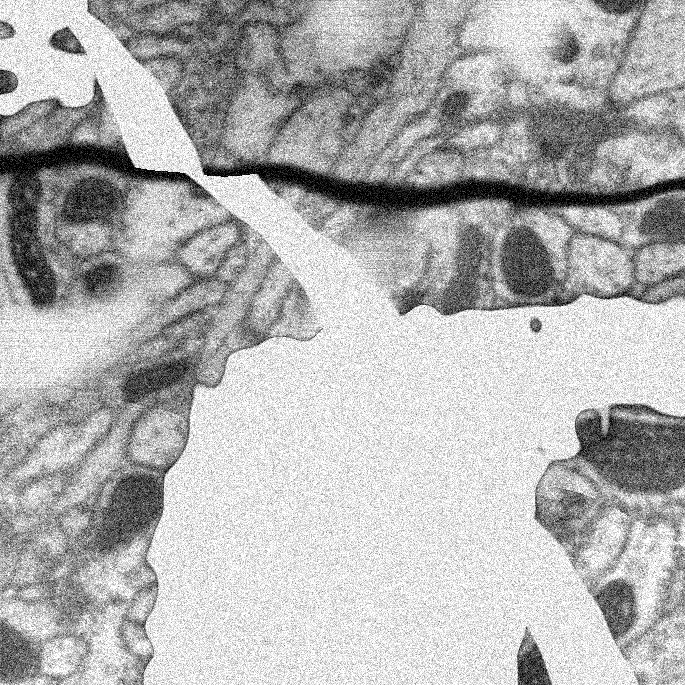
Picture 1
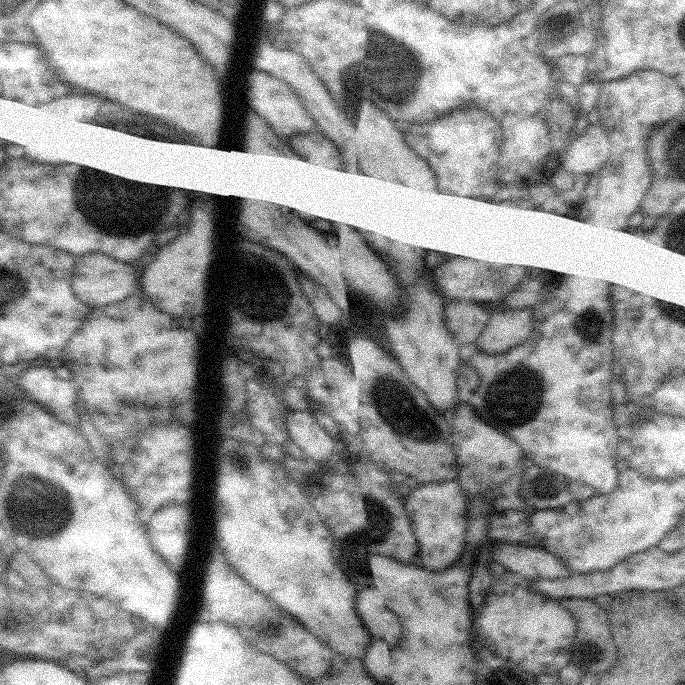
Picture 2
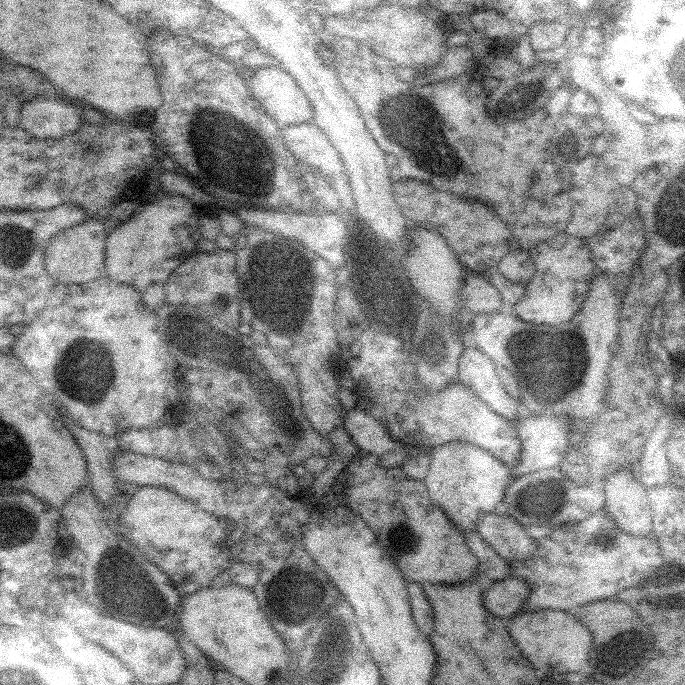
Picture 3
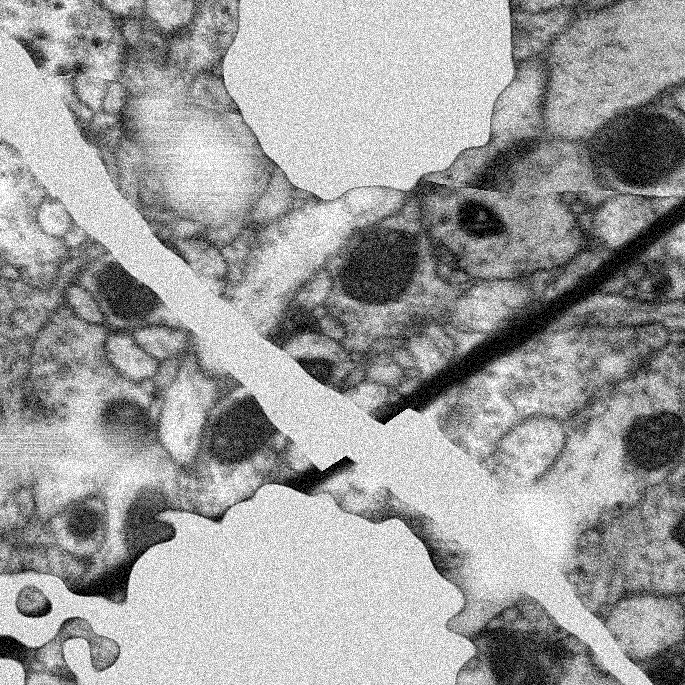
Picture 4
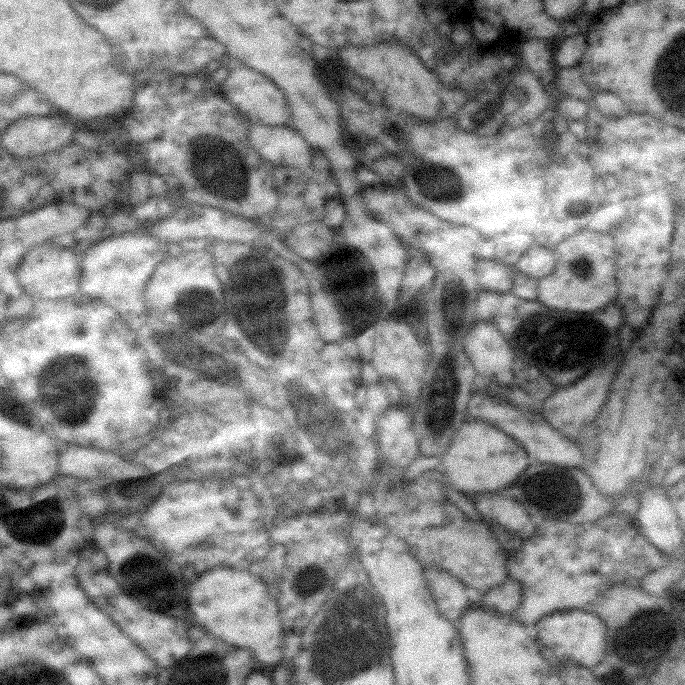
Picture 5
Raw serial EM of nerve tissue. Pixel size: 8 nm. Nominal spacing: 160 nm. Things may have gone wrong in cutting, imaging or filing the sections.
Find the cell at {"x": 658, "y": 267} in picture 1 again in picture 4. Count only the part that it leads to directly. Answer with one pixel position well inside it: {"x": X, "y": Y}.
{"x": 623, "y": 224}

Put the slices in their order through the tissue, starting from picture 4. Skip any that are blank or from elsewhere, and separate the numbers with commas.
4, 2, 3, 5, 1

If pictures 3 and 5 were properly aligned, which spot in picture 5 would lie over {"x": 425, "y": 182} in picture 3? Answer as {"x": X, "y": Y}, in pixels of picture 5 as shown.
{"x": 407, "y": 191}

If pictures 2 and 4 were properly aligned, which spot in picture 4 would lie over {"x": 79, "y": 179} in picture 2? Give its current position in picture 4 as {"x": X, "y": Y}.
{"x": 683, "y": 137}

